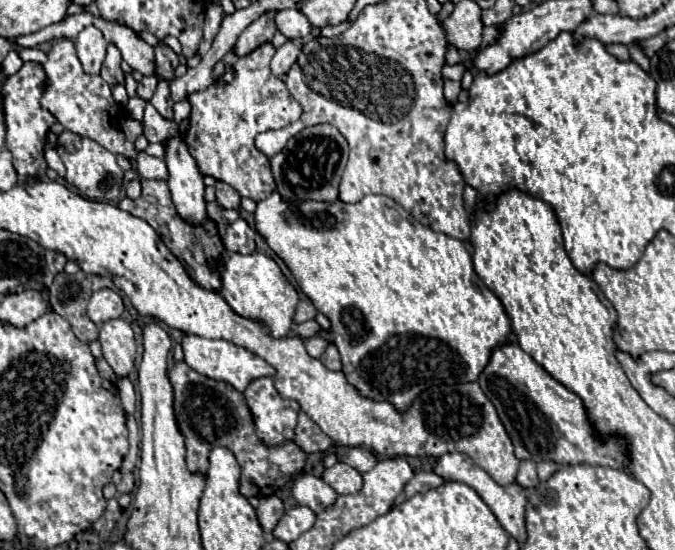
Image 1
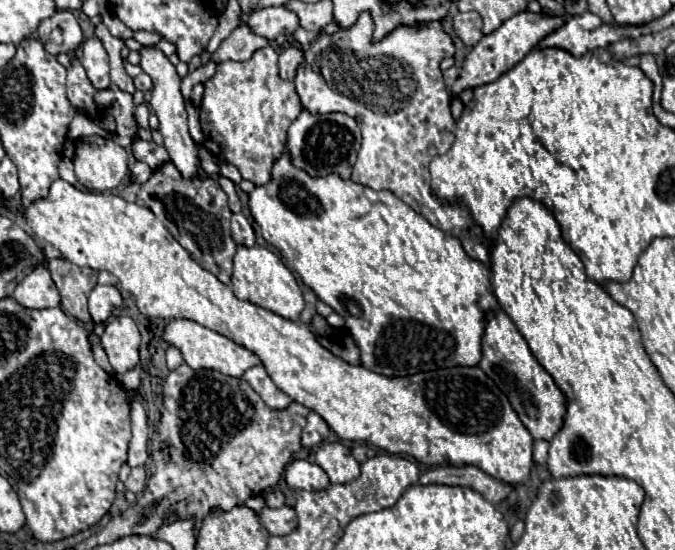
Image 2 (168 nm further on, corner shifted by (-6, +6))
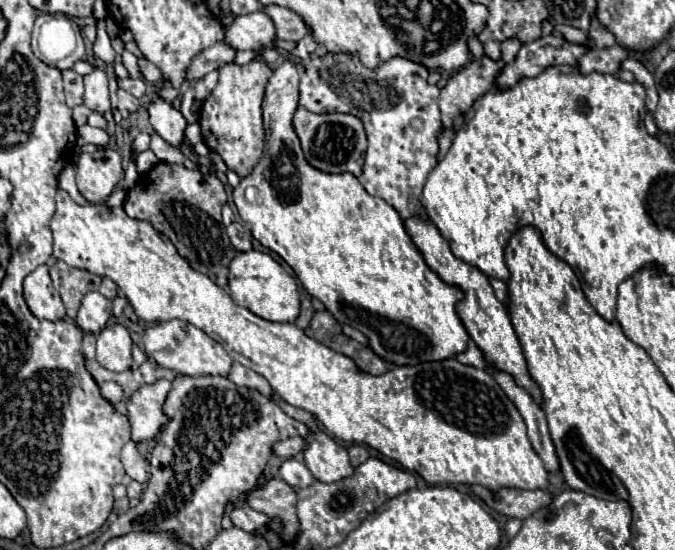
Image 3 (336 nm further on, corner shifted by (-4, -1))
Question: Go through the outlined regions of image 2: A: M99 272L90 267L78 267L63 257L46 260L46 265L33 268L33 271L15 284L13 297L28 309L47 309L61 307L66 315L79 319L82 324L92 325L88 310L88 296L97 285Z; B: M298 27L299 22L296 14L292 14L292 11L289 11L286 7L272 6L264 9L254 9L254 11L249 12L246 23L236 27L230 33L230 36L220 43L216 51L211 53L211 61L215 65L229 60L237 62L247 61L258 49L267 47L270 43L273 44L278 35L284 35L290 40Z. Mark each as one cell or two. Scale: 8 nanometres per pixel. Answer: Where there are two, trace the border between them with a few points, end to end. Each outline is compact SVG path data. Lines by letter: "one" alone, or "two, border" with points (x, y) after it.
A: two, border (46, 265), (59, 293), (61, 306)
B: two, border (244, 24), (253, 33), (260, 34), (270, 42)

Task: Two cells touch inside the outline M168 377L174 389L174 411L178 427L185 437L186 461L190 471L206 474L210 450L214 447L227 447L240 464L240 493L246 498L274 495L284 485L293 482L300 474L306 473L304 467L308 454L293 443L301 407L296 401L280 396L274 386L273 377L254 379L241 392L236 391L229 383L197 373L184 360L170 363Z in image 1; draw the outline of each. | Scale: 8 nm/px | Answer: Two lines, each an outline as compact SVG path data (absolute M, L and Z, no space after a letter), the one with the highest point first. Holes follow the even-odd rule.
M182 361L170 363L168 377L174 389L174 411L186 444L186 461L192 472L207 473L208 456L214 447L227 447L241 467L240 493L246 498L274 495L284 485L306 473L306 454L296 443L277 448L265 445L255 433L250 408L241 391L229 383L201 375Z
M273 377L254 379L243 394L259 441L274 448L294 441L301 407L296 401L280 396Z

